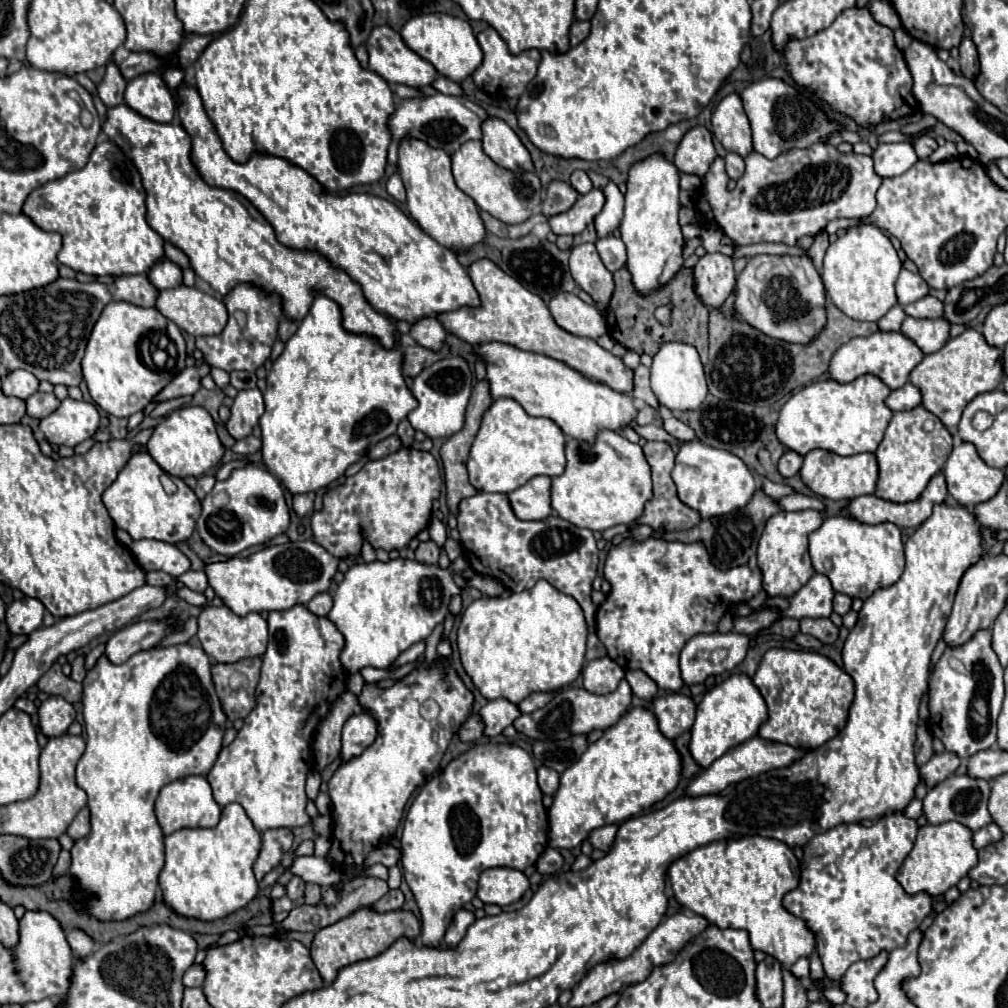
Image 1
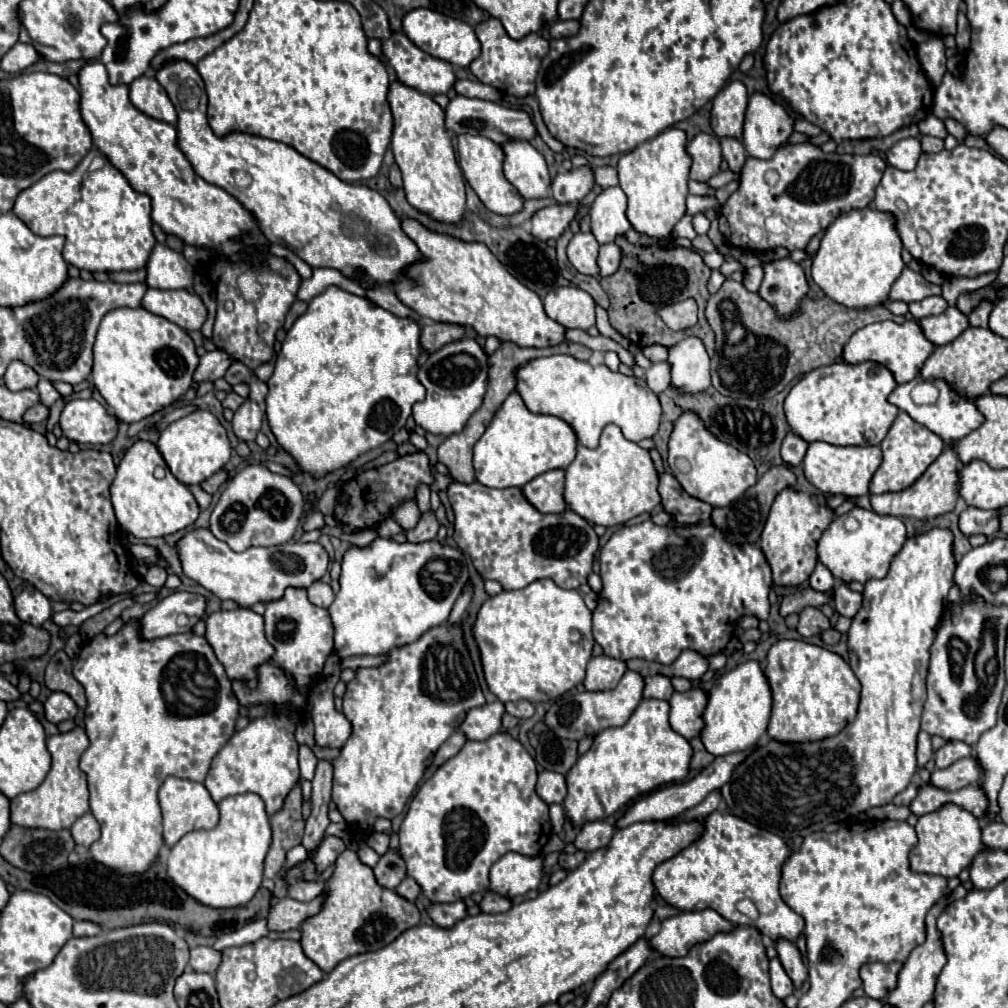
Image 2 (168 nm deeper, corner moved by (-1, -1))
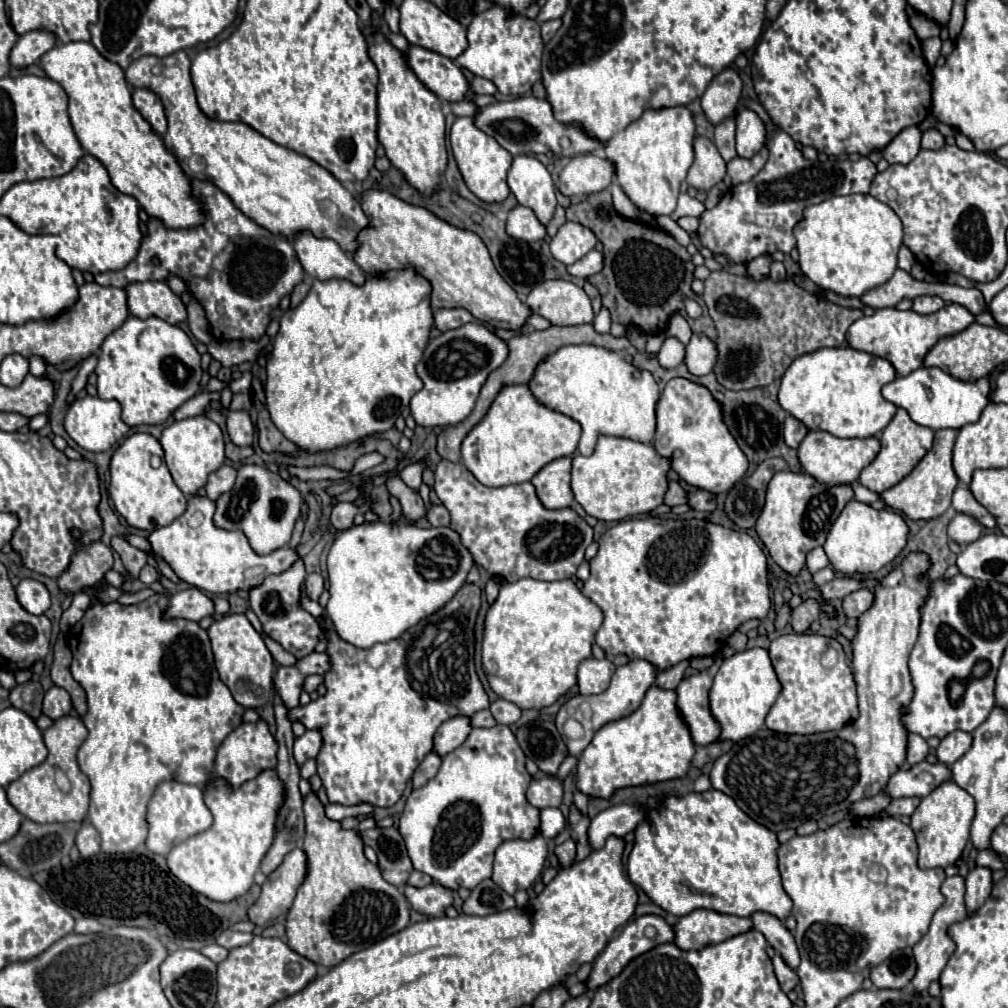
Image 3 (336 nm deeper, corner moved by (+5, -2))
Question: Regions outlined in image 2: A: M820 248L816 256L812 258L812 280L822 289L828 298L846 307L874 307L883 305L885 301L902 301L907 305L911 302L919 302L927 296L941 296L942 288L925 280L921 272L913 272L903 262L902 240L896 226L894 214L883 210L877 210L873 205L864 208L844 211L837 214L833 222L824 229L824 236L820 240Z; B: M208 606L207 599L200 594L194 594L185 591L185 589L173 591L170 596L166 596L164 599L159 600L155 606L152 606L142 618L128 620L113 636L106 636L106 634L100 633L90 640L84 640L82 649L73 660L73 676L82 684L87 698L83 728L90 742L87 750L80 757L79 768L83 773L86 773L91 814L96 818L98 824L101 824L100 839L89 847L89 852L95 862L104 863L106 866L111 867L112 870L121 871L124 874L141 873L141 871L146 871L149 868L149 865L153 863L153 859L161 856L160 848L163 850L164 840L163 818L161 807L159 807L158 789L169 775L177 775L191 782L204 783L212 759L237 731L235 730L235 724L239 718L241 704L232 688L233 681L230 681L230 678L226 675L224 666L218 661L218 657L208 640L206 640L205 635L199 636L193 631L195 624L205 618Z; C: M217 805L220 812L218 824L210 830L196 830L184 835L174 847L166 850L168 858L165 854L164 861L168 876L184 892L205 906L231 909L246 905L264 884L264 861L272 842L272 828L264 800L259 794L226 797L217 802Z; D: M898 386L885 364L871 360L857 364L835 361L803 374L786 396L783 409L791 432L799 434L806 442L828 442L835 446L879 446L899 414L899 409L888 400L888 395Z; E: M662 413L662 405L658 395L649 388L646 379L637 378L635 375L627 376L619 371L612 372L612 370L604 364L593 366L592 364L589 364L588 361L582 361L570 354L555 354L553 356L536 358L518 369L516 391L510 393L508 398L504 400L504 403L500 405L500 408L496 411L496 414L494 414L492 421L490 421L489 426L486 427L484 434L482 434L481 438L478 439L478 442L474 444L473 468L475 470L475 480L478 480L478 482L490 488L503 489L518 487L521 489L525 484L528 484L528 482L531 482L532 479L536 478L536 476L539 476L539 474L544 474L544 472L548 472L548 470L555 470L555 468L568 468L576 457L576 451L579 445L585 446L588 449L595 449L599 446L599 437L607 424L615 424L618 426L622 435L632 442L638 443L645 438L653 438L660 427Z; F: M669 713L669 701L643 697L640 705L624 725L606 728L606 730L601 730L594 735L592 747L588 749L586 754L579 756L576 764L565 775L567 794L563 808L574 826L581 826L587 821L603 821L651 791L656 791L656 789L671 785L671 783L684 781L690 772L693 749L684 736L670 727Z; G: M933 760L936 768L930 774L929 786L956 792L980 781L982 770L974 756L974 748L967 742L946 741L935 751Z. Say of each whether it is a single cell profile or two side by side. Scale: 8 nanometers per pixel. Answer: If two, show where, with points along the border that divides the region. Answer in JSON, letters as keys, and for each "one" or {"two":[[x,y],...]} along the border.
{"A":{"two":[[905,265],[899,276],[891,284],[891,288],[887,293],[889,298]]},"B":{"two":[[141,618],[140,634],[147,639],[171,633],[192,631]]},"C":"one","D":"one","E":{"two":[[516,391],[523,403],[533,412],[561,417],[571,427],[579,444]]},"F":"one","G":{"two":[[973,756],[961,757],[943,768],[936,767]]}}

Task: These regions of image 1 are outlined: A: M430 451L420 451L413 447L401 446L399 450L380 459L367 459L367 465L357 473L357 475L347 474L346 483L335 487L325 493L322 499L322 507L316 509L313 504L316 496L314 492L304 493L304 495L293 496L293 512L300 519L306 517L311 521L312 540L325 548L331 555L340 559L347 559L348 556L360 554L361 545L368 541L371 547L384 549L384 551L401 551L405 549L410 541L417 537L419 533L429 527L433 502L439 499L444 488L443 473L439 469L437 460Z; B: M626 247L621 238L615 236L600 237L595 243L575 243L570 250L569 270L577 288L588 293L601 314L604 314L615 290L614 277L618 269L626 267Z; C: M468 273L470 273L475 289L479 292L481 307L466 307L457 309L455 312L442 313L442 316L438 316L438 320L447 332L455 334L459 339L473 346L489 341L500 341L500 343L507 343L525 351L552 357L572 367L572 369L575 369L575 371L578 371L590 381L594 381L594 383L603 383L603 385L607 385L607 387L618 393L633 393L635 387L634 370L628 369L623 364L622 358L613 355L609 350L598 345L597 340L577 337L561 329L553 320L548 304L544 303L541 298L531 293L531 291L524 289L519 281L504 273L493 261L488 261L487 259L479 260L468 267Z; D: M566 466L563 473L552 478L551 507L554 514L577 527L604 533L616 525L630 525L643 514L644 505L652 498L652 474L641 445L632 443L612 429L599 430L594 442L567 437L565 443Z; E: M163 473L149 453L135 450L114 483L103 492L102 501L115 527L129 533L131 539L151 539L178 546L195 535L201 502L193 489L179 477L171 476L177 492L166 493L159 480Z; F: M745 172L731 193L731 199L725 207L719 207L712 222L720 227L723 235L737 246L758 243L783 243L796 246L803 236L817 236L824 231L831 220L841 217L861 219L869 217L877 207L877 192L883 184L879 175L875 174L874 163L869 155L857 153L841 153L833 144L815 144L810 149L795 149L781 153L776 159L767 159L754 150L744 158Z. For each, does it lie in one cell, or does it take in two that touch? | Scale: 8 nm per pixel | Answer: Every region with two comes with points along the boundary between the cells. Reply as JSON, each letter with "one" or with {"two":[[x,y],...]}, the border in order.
{"A":"one","B":{"two":[[594,243],[604,266],[611,273]]},"C":"one","D":"one","E":"one","F":"one"}

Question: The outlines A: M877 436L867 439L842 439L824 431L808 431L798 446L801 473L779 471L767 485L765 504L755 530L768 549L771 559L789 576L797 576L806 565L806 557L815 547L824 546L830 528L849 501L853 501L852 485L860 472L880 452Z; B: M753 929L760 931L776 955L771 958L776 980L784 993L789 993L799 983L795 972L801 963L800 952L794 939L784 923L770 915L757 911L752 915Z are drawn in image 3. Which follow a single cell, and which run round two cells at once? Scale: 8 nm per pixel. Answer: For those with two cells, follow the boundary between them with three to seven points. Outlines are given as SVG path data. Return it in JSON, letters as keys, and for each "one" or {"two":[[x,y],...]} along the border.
{"A":{"two":[[802,472],[806,472],[829,487],[835,484],[851,485]]},"B":{"two":[[776,954],[778,953],[794,970]]}}

